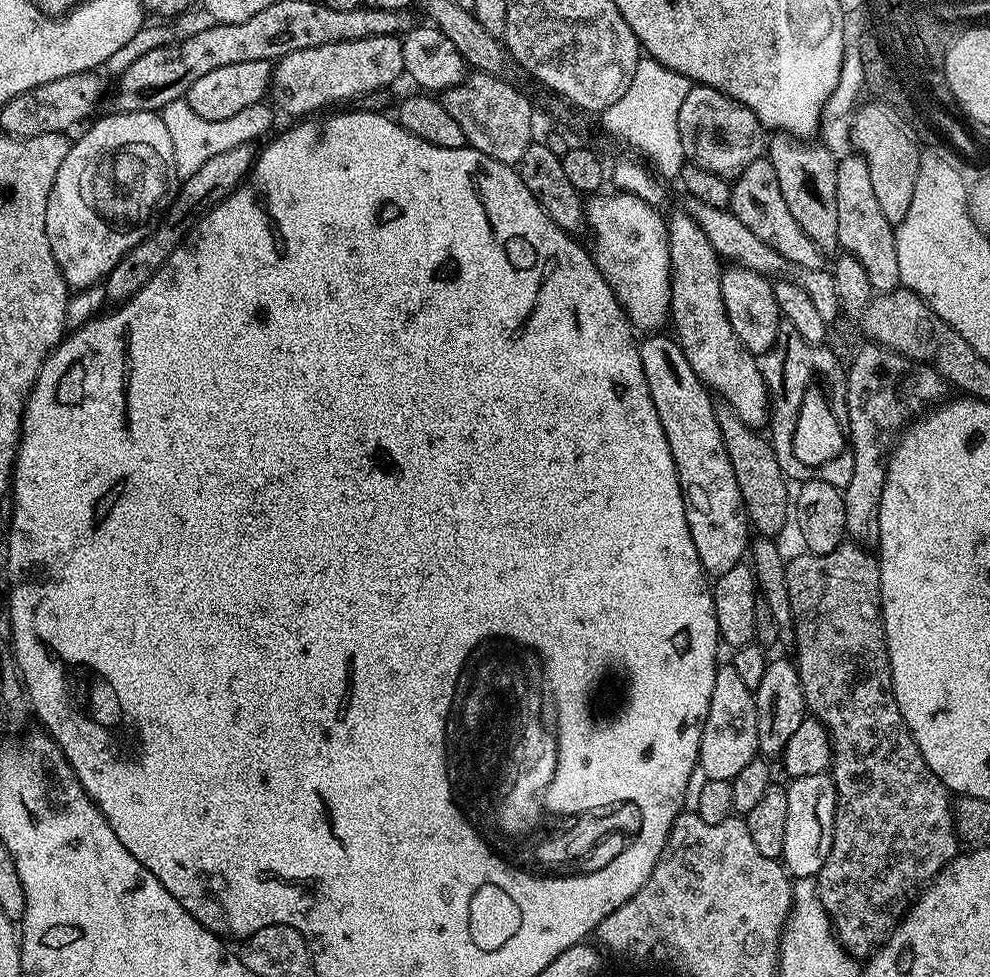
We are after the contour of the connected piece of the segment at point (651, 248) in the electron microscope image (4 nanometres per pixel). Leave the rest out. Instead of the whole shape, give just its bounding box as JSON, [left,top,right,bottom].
[586,190,672,333]

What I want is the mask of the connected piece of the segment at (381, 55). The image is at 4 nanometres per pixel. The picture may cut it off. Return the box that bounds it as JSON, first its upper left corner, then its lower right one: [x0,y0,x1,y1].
[270,36,404,118]

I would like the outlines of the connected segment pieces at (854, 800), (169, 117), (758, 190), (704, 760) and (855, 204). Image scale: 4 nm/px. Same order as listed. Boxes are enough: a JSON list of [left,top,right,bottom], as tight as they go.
[[784,542,962,958],[162,99,273,181],[730,158,821,268],[698,662,759,781],[836,156,902,292]]

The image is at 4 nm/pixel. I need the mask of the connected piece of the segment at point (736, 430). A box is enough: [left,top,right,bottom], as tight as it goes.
[716,402,790,537]

